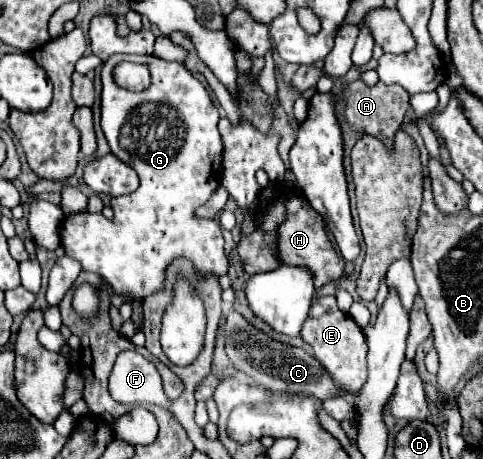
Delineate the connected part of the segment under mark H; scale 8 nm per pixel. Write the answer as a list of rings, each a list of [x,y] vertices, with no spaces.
[[[290,190],[286,192],[286,220],[282,228],[278,228],[278,254],[280,254],[282,264],[286,266],[312,268],[316,290],[328,282],[336,282],[344,274],[344,268],[346,268],[344,258],[336,252],[336,248],[332,246],[332,242],[328,240],[324,232],[322,216],[308,202],[304,202],[298,194]]]

